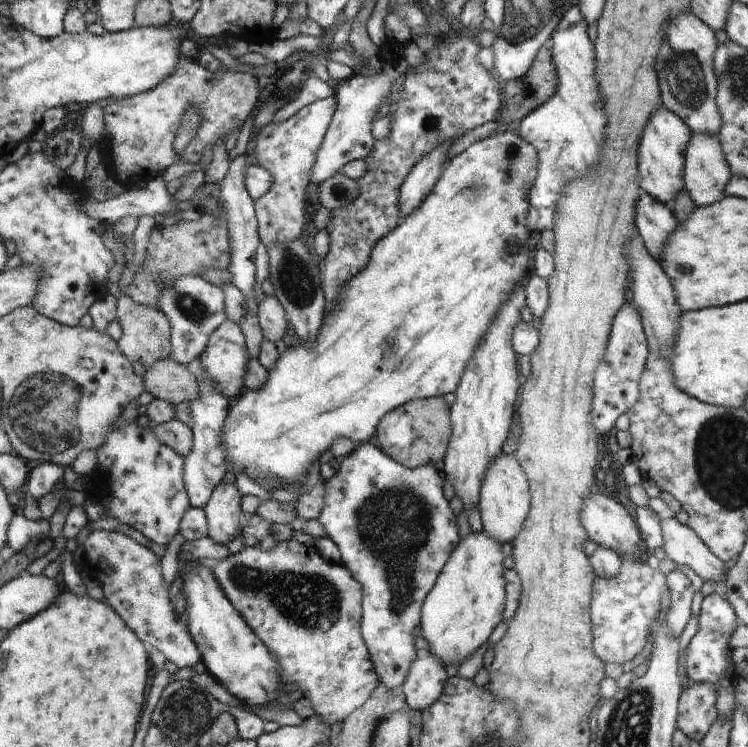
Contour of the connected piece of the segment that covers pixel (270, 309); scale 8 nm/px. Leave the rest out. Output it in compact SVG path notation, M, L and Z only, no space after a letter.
M266 296L262 303L257 306L255 315L258 317L261 333L266 341L275 345L286 334L288 322L285 310L276 296Z

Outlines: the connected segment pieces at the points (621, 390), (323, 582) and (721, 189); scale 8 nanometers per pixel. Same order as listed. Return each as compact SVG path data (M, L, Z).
M633 300L625 302L611 326L607 353L598 369L595 370L595 400L591 418L594 420L595 429L599 430L602 435L610 428L614 428L616 420L624 412L630 412L637 404L640 378L644 373L648 353L647 335L643 329L643 319L639 307Z
M290 540L279 541L268 551L262 547L246 547L237 554L211 562L210 568L228 600L279 659L285 684L299 684L298 689L304 690L304 696L310 699L315 715L322 722L331 726L344 720L368 700L380 682L362 637L362 586L344 564L324 560L316 547L308 548Z
M692 134L686 152L685 190L692 197L696 207L713 205L727 196L727 184L731 181L731 169L721 148L719 139L714 135Z

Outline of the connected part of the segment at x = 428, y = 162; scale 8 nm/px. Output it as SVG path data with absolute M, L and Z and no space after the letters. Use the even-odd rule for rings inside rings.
M449 141L444 145L438 145L423 156L423 160L420 160L408 173L400 196L400 212L402 212L400 218L404 218L416 210L433 191L444 170L442 165L445 163L446 153L454 143L455 141Z

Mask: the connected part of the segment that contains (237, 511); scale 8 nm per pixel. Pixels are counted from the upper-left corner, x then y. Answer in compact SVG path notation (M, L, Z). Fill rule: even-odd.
M231 476L220 481L211 492L203 509L207 518L208 536L214 543L226 545L240 532L243 496Z

